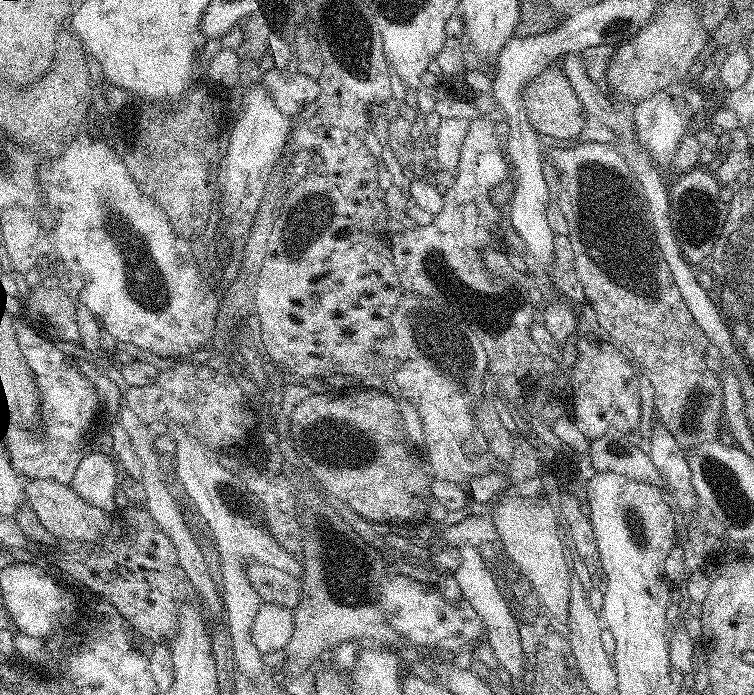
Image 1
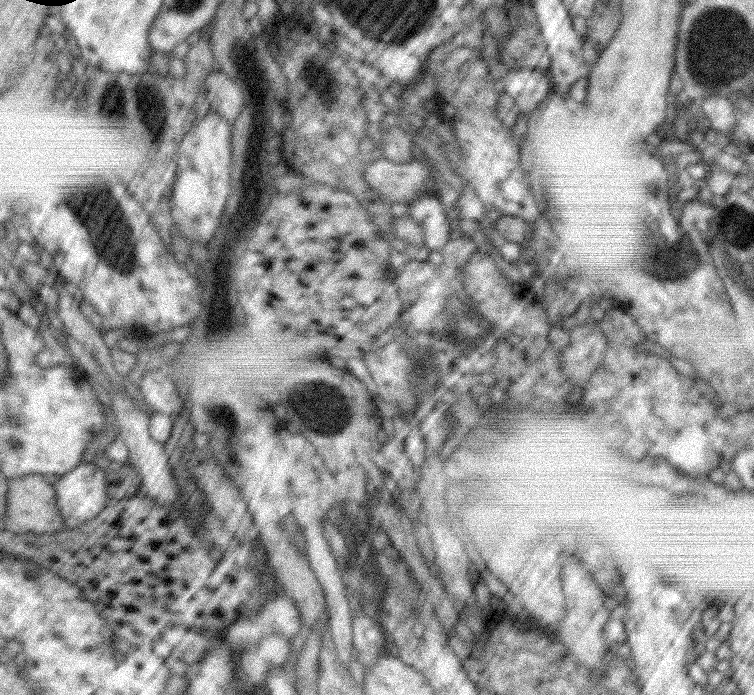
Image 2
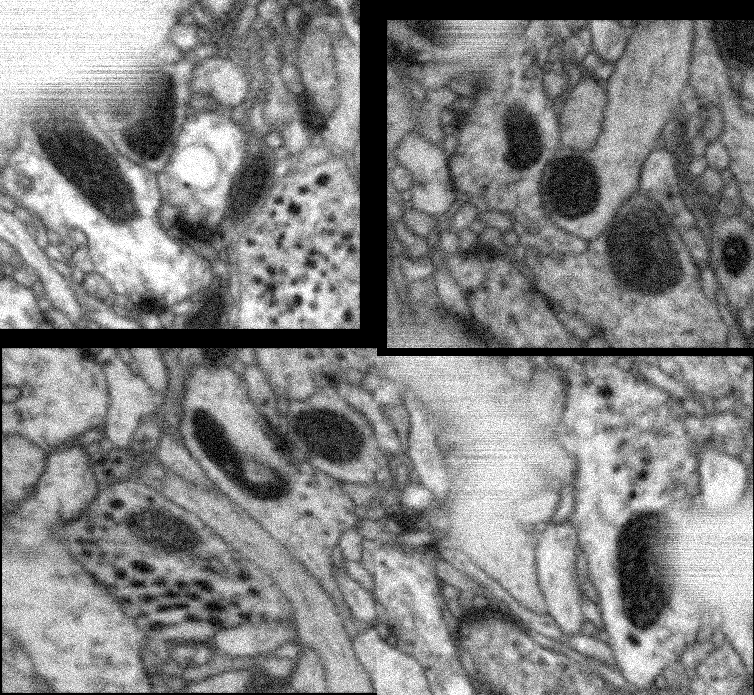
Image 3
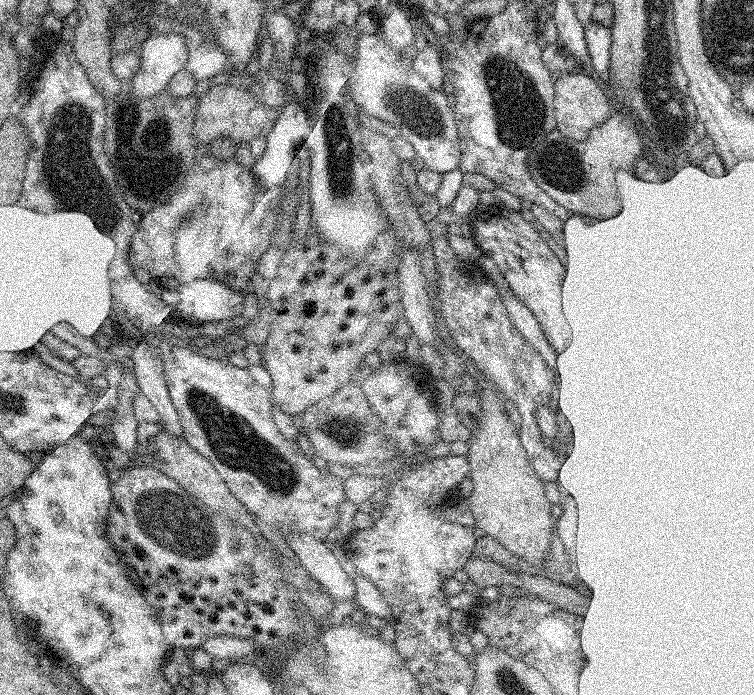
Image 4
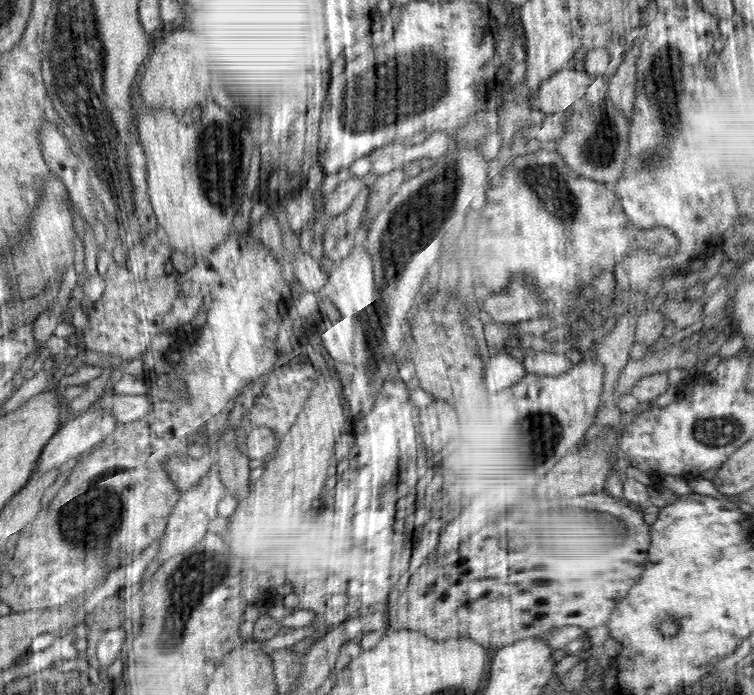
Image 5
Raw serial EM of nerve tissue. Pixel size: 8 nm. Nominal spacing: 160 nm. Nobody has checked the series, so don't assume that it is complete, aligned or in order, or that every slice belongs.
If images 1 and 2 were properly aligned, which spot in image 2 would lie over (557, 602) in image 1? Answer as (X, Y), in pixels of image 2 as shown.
(556, 625)

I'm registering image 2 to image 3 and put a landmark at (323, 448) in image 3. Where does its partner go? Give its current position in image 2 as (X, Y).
(312, 415)

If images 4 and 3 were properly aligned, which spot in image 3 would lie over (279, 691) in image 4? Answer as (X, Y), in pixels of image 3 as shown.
(296, 687)

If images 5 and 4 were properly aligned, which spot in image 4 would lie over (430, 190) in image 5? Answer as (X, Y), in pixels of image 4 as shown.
(349, 186)

